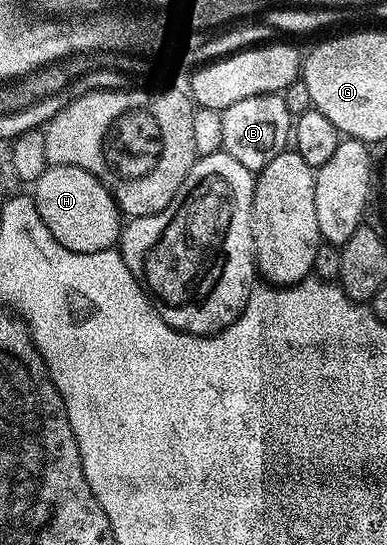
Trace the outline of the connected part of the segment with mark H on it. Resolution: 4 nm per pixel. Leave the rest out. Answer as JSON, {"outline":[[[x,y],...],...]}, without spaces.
{"outline":[[[47,165],[46,171],[32,183],[32,190],[40,220],[44,220],[48,232],[52,232],[64,248],[77,254],[100,252],[111,249],[119,241],[123,215],[110,187],[92,176],[92,172],[84,172],[84,168],[75,166]]]}

